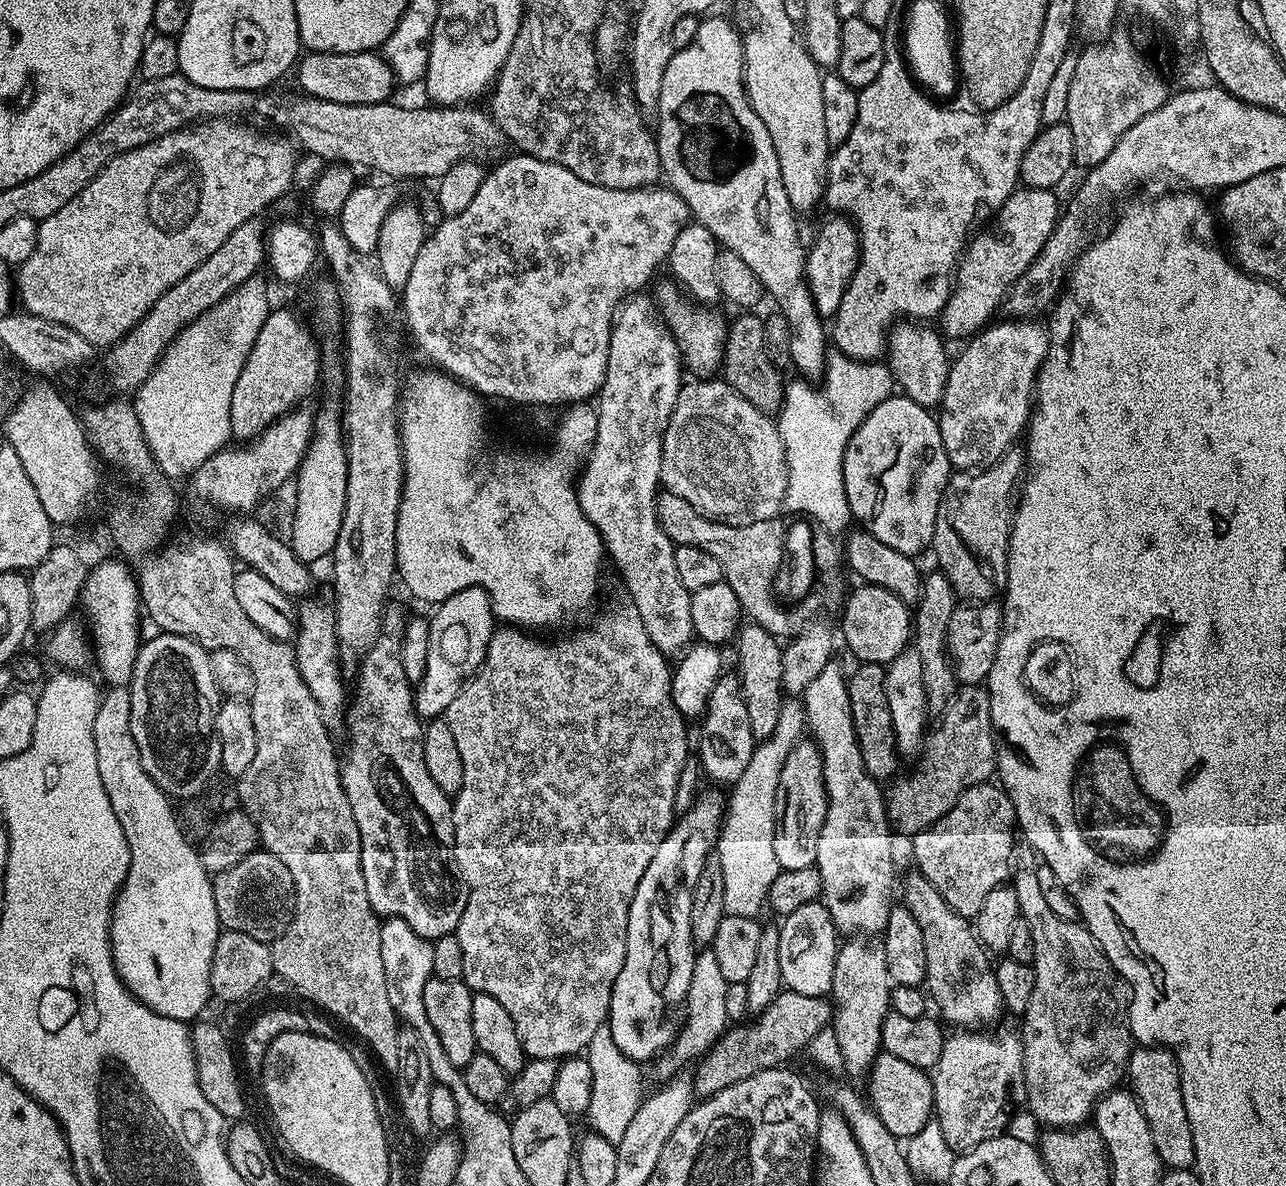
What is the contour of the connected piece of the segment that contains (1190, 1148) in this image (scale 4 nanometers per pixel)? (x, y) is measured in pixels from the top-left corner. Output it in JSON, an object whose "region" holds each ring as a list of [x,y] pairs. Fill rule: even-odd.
{"region":[[[1136,1046],[1128,1056],[1128,1071],[1126,1073],[1130,1091],[1140,1104],[1142,1114],[1146,1114],[1146,1122],[1150,1126],[1150,1138],[1154,1138],[1154,1150],[1158,1150],[1158,1158],[1165,1169],[1191,1169],[1196,1162],[1194,1154],[1194,1134],[1190,1130],[1190,1118],[1186,1118],[1186,1102],[1182,1098],[1182,1082],[1180,1067],[1174,1053],[1159,1046]]]}

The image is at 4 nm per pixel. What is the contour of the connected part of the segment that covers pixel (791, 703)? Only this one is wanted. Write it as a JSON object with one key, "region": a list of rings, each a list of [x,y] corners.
{"region":[[[796,694],[785,695],[782,702],[782,711],[780,711],[778,722],[774,726],[774,734],[770,734],[770,738],[757,743],[755,751],[751,754],[749,765],[746,766],[735,783],[731,785],[726,800],[724,823],[721,825],[716,847],[722,872],[725,875],[725,901],[723,906],[725,913],[729,916],[757,917],[760,914],[760,908],[765,907],[770,884],[774,882],[774,878],[782,870],[774,851],[778,778],[781,777],[782,766],[785,765],[790,750],[794,750],[794,746],[800,743],[805,732],[806,717],[803,699]]]}

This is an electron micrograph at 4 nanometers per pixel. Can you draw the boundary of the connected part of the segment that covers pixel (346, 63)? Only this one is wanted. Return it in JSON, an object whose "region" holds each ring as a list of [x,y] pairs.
{"region":[[[375,51],[370,52],[313,52],[301,55],[294,77],[300,83],[299,91],[306,96],[313,96],[319,100],[329,100],[339,104],[382,104],[389,99],[392,87],[397,87],[398,81],[392,68],[383,55]]]}

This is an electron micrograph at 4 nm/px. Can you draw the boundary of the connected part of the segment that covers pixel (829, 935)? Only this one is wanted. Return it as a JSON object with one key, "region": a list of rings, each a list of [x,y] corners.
{"region":[[[822,902],[798,906],[779,925],[778,963],[782,966],[784,988],[789,992],[827,997],[832,991],[832,975],[838,947],[838,933]]]}

